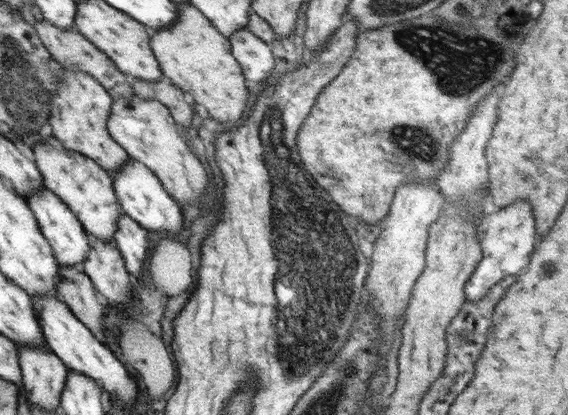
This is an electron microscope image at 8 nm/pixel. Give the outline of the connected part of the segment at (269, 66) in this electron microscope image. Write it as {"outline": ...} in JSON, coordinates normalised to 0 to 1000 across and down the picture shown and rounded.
{"outline":[[[437,67],[419,70],[405,89],[410,137],[426,159],[426,176],[438,202],[456,202],[470,195],[481,181],[484,145],[477,108],[467,104],[456,87],[445,84]]]}

